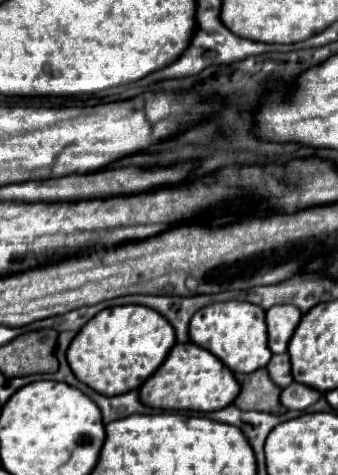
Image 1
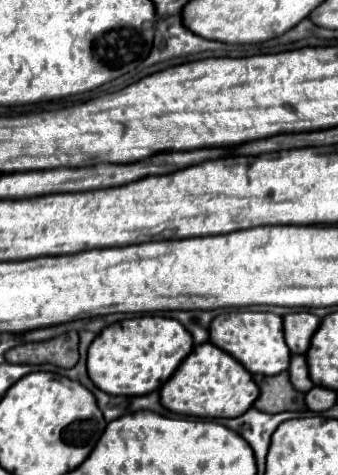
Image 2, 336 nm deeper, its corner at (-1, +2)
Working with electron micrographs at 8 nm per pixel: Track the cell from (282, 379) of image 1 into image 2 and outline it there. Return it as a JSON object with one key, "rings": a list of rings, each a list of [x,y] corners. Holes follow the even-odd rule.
{"rings":[[[292,355],[290,361],[290,381],[298,391],[310,391],[314,387],[310,373],[308,373],[308,363],[306,363],[306,355]]]}

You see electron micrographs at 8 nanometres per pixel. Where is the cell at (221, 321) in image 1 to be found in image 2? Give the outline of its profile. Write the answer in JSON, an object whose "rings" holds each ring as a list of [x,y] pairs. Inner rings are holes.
{"rings":[[[224,311],[214,317],[210,325],[210,341],[238,359],[254,375],[278,375],[290,365],[290,349],[286,349],[286,341],[282,337],[282,317],[274,313]]]}

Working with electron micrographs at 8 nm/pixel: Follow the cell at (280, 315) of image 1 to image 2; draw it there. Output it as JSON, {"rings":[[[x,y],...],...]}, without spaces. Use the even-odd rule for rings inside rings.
{"rings":[[[298,311],[284,317],[284,337],[292,353],[306,353],[310,339],[316,333],[320,319],[314,313]]]}

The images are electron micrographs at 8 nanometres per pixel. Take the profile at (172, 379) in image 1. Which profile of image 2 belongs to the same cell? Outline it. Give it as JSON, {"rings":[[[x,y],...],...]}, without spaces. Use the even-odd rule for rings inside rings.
{"rings":[[[202,343],[192,349],[178,371],[164,383],[164,387],[160,389],[160,401],[164,407],[180,415],[202,419],[230,419],[246,413],[258,399],[258,393],[258,385],[242,363],[238,363],[216,345]]]}

